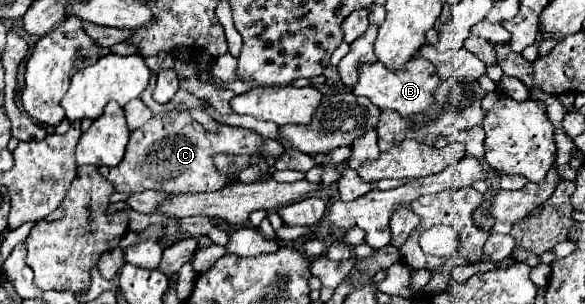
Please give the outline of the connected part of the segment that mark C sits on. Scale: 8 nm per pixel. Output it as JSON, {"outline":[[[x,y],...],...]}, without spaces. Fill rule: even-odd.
{"outline":[[[181,111],[167,123],[161,115],[153,115],[143,127],[131,131],[131,139],[127,143],[127,151],[123,161],[117,167],[101,167],[105,179],[119,193],[139,193],[145,189],[155,189],[163,193],[201,193],[201,191],[217,191],[227,185],[227,179],[215,171],[213,157],[217,153],[227,155],[261,155],[265,139],[243,127],[219,125],[219,131],[207,131],[201,123],[191,119],[189,111]]]}

